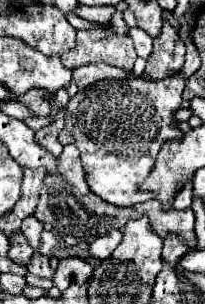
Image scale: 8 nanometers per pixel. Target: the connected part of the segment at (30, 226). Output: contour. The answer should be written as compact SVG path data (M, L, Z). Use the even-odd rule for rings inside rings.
M30 215L30 217L26 217L22 221L22 229L20 231L28 239L28 243L32 245L34 253L40 253L40 233L42 233L42 229L44 229L44 225L34 215Z

